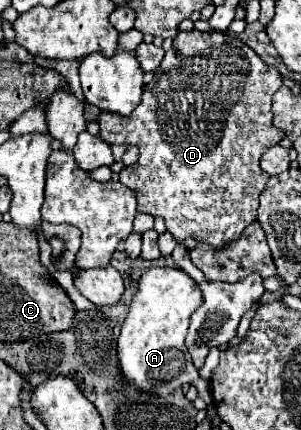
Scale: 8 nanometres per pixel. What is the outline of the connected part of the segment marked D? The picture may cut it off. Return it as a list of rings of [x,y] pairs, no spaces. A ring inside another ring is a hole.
[[[192,29],[192,31],[180,31],[174,37],[172,49],[166,51],[162,63],[154,71],[154,79],[156,79],[154,83],[144,87],[142,101],[138,103],[138,107],[130,115],[116,115],[116,113],[110,113],[110,111],[100,111],[100,115],[98,115],[98,127],[100,127],[98,137],[102,141],[106,141],[108,145],[126,145],[126,147],[134,145],[134,147],[140,149],[140,159],[134,165],[124,167],[120,171],[120,183],[124,183],[126,187],[136,191],[140,213],[162,217],[166,221],[166,229],[176,237],[178,243],[182,243],[188,249],[194,249],[194,243],[208,243],[212,247],[222,247],[222,245],[238,239],[238,235],[248,227],[248,223],[256,221],[258,195],[266,187],[266,179],[270,177],[270,175],[264,177],[264,171],[260,169],[258,161],[260,161],[260,157],[266,149],[270,149],[272,145],[276,145],[284,137],[284,131],[280,131],[272,125],[272,97],[282,87],[282,77],[280,77],[276,67],[264,63],[262,57],[256,55],[254,49],[250,49],[246,43],[242,43],[234,35],[222,33],[222,31]]]

